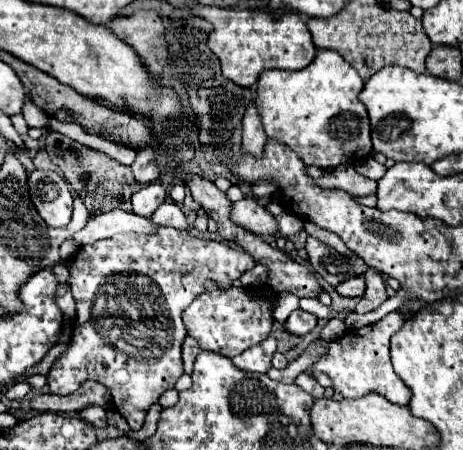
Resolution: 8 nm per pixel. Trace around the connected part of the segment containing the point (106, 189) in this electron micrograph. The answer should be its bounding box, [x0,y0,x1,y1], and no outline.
[44,132,140,214]

